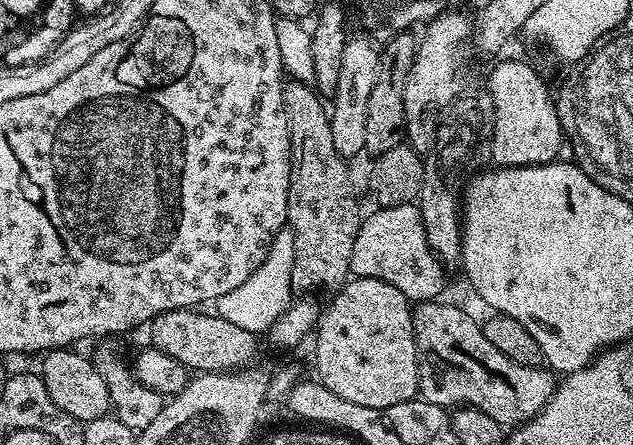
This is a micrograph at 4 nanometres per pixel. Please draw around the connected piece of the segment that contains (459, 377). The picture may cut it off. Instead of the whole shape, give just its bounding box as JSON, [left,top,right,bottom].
[412,301,555,427]

